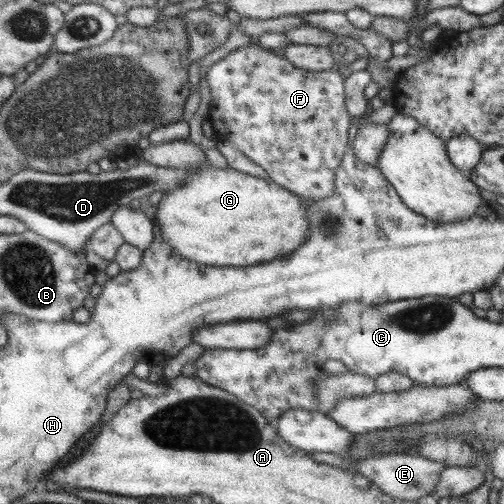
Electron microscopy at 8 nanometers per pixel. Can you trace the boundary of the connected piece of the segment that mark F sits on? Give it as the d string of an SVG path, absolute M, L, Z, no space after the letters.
M252 43L237 48L230 52L227 56L220 59L217 63L207 68L206 82L211 90L212 100L209 104L209 121L215 130L217 140L228 141L237 149L240 149L249 159L252 159L258 166L261 166L268 174L269 179L281 184L284 188L291 190L294 194L310 200L322 200L323 198L331 198L335 187L335 172L340 166L342 157L350 144L350 136L348 131L350 128L350 120L353 116L345 107L345 77L338 70L309 71L304 68L298 68L292 64L284 55L278 55L262 49L260 43Z

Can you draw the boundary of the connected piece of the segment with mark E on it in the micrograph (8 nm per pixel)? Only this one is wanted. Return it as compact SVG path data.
M408 452L402 453L402 454L381 454L380 456L371 456L368 458L368 460L356 460L356 458L352 458L354 462L356 462L355 467L362 476L365 476L368 480L371 480L376 486L380 487L380 490L384 492L384 494L387 494L388 496L391 496L392 498L397 498L398 500L411 500L412 502L418 502L422 496L428 496L428 494L433 494L435 492L437 484L439 483L441 472L444 470L445 464L441 462L436 462L435 460L430 460L429 458L426 458L425 456L418 455L418 454L410 454Z

